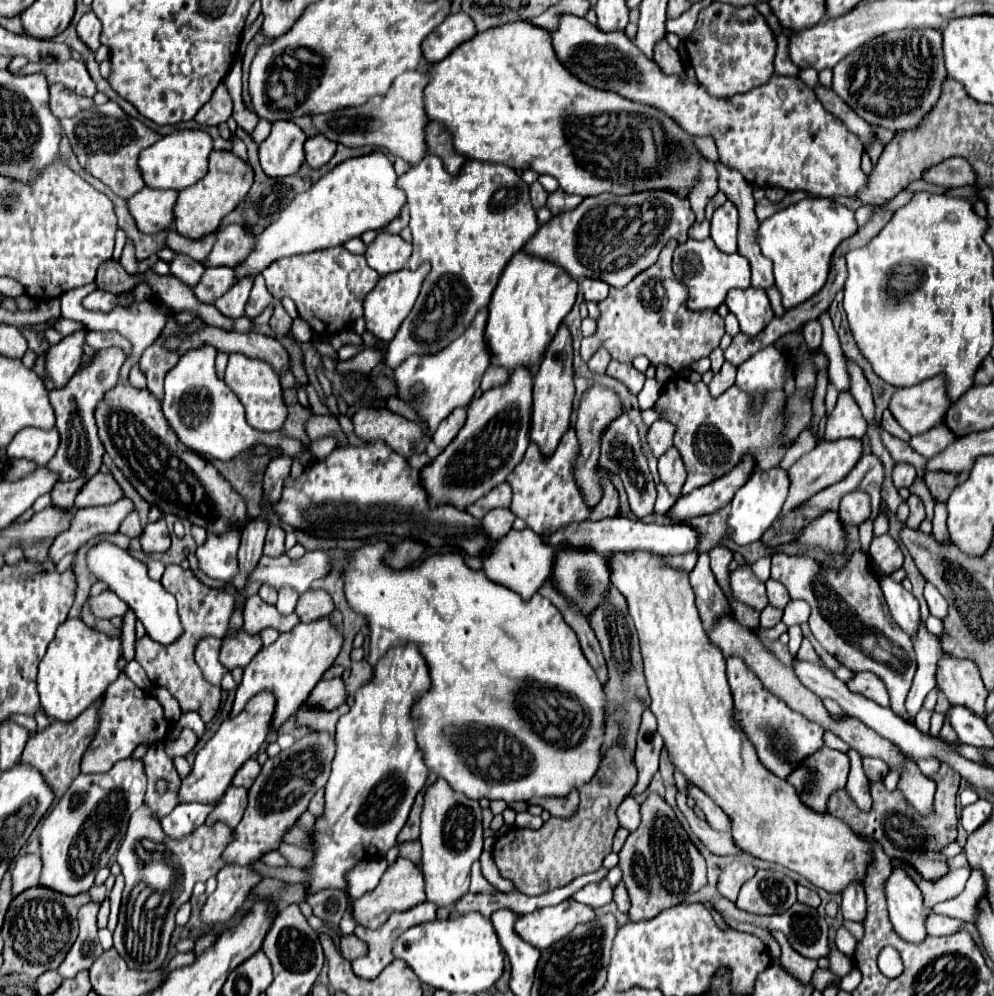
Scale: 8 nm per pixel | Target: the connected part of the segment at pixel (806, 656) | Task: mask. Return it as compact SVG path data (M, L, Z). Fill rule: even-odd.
M803 639L803 645L801 645L801 649L799 649L797 657L799 657L799 659L803 659L803 661L811 661L811 663L817 663L817 665L821 665L821 661L819 661L817 653L813 651L813 647L811 647L811 643L809 643L807 639Z

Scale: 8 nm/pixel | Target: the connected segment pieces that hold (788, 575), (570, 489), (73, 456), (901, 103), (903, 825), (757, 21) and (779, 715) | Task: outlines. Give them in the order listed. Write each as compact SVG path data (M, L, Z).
M855 551L847 557L841 571L823 567L809 555L775 553L771 561L771 579L783 583L791 599L803 599L811 605L809 627L821 647L843 667L855 673L869 671L877 675L889 691L889 707L893 713L901 713L901 717L913 723L909 713L905 713L905 697L917 669L913 643L911 637L893 621L893 617L889 617L879 581L875 573L869 571L867 555L863 551Z
M573 427L563 435L557 451L553 453L553 457L549 459L543 459L543 455L539 453L537 445L531 443L525 451L525 457L523 461L513 469L513 473L507 477L507 483L511 485L513 489L513 501L509 505L509 509L521 517L527 527L531 527L535 533L539 535L549 535L569 523L579 523L579 521L585 521L585 519L591 519L591 521L597 521L597 519L605 519L605 517L615 517L619 513L619 499L617 499L617 491L615 487L611 485L611 477L607 471L599 471L597 469L597 477L601 479L601 485L603 485L603 499L599 501L599 505L595 509L589 509L581 497L581 491L577 489L575 485L575 479L573 479L573 463L575 463L575 457L577 457L577 449L579 449L579 443L577 443L577 437L575 437L575 431Z
M119 347L103 349L93 359L89 367L77 369L77 373L71 377L71 381L63 389L55 389L49 393L55 419L57 419L57 431L61 437L59 449L55 457L49 461L49 469L61 475L61 481L73 481L77 477L89 477L97 475L101 467L101 457L105 453L103 443L99 441L97 427L95 427L95 405L103 399L107 389L111 389L119 379L119 369L125 363L125 353Z
M909 27L901 33L893 31L875 37L833 67L833 91L869 125L879 125L891 131L917 129L937 103L945 79L941 31L929 27Z
M941 765L937 773L929 775L929 779L933 779L937 785L933 813L929 817L919 815L905 801L905 797L901 797L899 789L887 791L883 781L875 783L875 801L873 801L871 811L865 813L865 811L857 809L857 805L853 805L851 797L845 793L845 789L839 789L839 793L833 793L833 797L829 797L827 811L845 819L853 831L857 831L861 835L865 833L867 837L875 839L891 859L899 859L899 861L915 867L915 871L925 881L935 881L935 879L941 879L943 875L949 873L949 865L947 865L947 857L943 855L943 847L953 843L957 837L955 797L957 797L961 777L957 777L957 773L953 773L949 769L949 765Z
M713 1L709 7L701 9L693 33L685 39L685 49L697 81L715 97L733 97L769 81L775 73L775 47L777 43L773 31L753 5L733 7L719 1Z
M729 657L727 659L727 677L731 685L731 695L733 695L733 719L741 725L743 733L749 737L753 743L759 761L763 763L765 769L769 769L773 775L787 779L797 765L813 755L817 749L823 747L823 733L825 729L809 719L805 719L801 713L789 709L785 701L777 699L773 693L769 693L757 675L747 669L745 661L739 657Z

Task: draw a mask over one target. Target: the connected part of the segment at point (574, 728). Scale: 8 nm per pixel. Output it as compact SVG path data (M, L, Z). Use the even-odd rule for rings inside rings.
M377 543L377 545L365 545L357 551L351 553L351 559L349 559L349 567L345 571L345 595L347 595L347 601L351 605L353 611L361 613L367 617L369 621L369 629L371 629L371 653L367 657L367 663L369 665L375 665L379 661L381 655L385 655L387 649L395 647L395 645L415 645L423 657L427 659L427 665L429 665L429 673L431 673L431 681L433 681L433 687L415 703L415 709L413 709L413 715L419 719L419 727L417 727L417 743L419 747L423 749L425 753L425 763L429 767L429 771L437 773L439 777L443 777L453 789L457 789L459 793L465 793L469 799L501 799L505 803L513 803L513 801L527 801L531 797L567 797L573 789L581 789L581 785L589 783L599 765L601 765L601 759L603 759L603 741L605 741L605 691L603 691L603 685L599 683L593 667L589 665L589 661L585 659L581 647L579 647L579 639L575 635L575 631L563 621L563 615L561 611L545 597L541 595L533 595L529 601L523 601L517 593L513 593L511 589L503 587L503 585L497 585L493 581L489 581L485 577L483 571L473 571L469 569L465 563L463 563L463 557L459 553L445 553L445 555L439 555L439 553L433 553L431 557L425 559L423 565L419 567L413 567L413 569L401 569L401 571L395 571L395 569L389 569L387 565L383 565L383 555L385 551L389 551L389 545L387 543ZM503 729L507 731L509 735L517 737L529 751L529 775L527 777L521 777L517 781L507 781L507 783L487 783L483 779L479 779L477 775L473 775L469 771L469 767L461 761L461 757L457 755L458 749L458 735L469 733L480 733L485 730Z

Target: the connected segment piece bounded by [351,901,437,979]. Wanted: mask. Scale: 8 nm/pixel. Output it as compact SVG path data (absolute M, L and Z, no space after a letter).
M425 901L417 907L411 907L401 913L391 913L387 923L379 929L355 927L355 937L367 945L367 955L351 961L351 967L361 979L375 979L395 957L391 953L393 941L409 927L433 921L437 913L437 905Z

